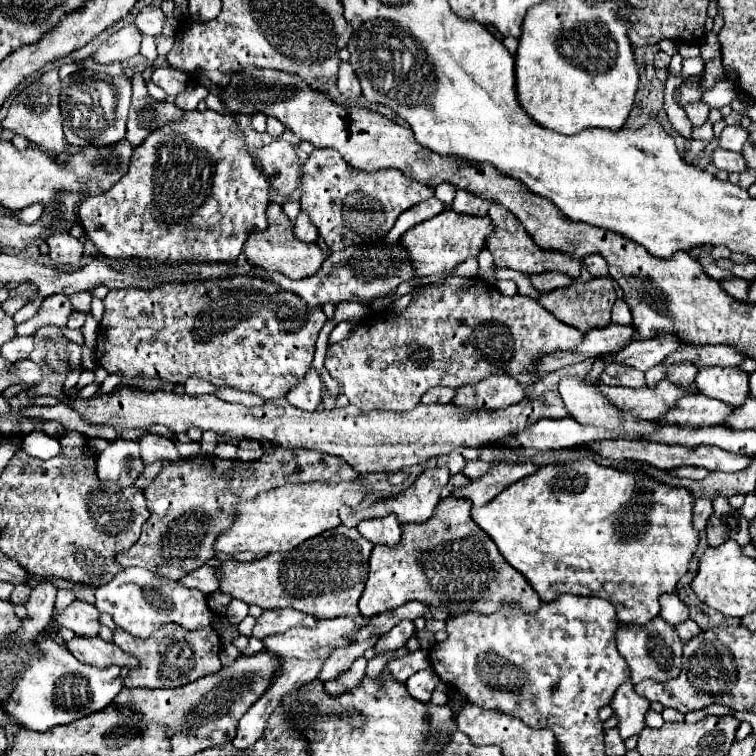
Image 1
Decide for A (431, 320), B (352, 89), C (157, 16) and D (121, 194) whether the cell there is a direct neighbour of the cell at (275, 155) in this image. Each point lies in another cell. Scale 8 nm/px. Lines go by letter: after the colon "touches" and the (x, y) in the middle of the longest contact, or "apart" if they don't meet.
A: apart
B: apart
C: apart
D: touches (264, 173)

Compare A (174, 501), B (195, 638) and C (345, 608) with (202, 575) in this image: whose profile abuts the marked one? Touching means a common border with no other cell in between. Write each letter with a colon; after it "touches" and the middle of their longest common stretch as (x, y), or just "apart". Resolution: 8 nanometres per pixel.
A: touches (189, 571)
B: apart
C: touches (216, 577)

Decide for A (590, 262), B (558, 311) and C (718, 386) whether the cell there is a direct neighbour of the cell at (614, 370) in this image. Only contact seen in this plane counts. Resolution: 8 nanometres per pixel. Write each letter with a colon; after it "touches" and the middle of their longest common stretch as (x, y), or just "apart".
A: apart
B: apart
C: apart

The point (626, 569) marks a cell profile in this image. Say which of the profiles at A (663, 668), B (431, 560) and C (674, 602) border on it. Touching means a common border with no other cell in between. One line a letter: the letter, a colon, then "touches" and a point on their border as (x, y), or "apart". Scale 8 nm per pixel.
A: touches (637, 623)
B: touches (503, 556)
C: touches (660, 596)

